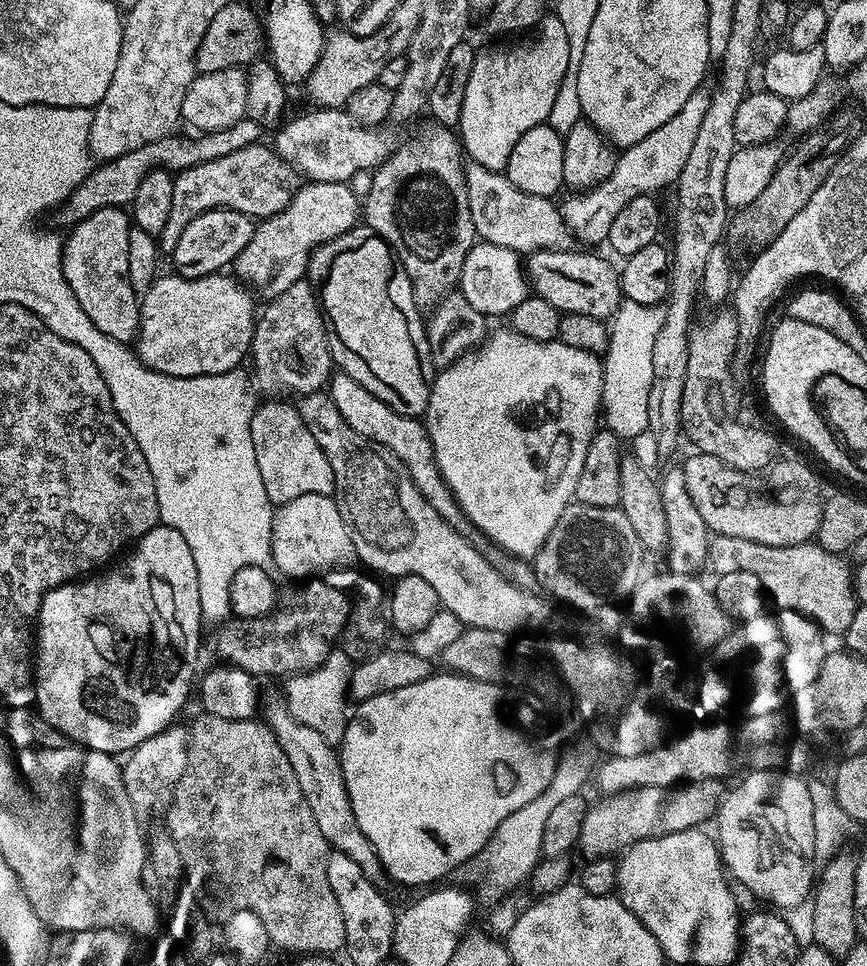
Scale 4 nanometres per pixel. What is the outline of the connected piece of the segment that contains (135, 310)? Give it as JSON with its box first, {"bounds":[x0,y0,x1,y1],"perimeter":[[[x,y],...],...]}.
{"bounds":[62,208,140,345],"perimeter":[[[124,208],[94,210],[94,214],[72,225],[64,240],[62,258],[62,270],[74,298],[78,298],[78,306],[86,310],[90,322],[102,334],[110,334],[119,344],[127,345],[135,341],[140,330],[140,300],[128,277],[129,227],[130,216]]]}

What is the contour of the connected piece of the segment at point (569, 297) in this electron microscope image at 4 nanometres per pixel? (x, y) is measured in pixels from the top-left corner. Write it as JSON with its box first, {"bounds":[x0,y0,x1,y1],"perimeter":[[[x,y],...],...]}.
{"bounds":[526,250,622,321],"perimeter":[[[545,250],[527,257],[526,275],[531,291],[546,298],[562,314],[590,314],[590,318],[607,321],[615,316],[622,303],[620,274],[617,265],[592,252]]]}

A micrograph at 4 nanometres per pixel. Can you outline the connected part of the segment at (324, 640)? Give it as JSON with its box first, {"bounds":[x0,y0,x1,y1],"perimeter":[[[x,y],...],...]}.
{"bounds":[215,578,349,678],"perimeter":[[[312,578],[301,584],[304,585],[301,588],[294,589],[289,594],[288,604],[281,603],[268,615],[259,616],[253,620],[229,618],[215,629],[215,632],[217,631],[216,652],[224,659],[221,661],[225,665],[251,672],[257,678],[263,678],[263,676],[287,678],[305,672],[313,672],[334,651],[341,639],[344,628],[348,624],[349,593],[343,588],[333,587],[332,584],[320,578]]]}

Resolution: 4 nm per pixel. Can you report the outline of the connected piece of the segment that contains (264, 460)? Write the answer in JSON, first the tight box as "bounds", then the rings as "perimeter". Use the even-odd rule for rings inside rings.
{"bounds":[250,402,335,506],"perimeter":[[[282,402],[261,403],[250,422],[250,438],[254,438],[254,454],[258,458],[258,474],[262,474],[262,486],[266,486],[268,501],[274,506],[302,498],[302,494],[335,493],[334,474],[322,446],[314,442],[314,434],[306,430],[299,411]]]}

